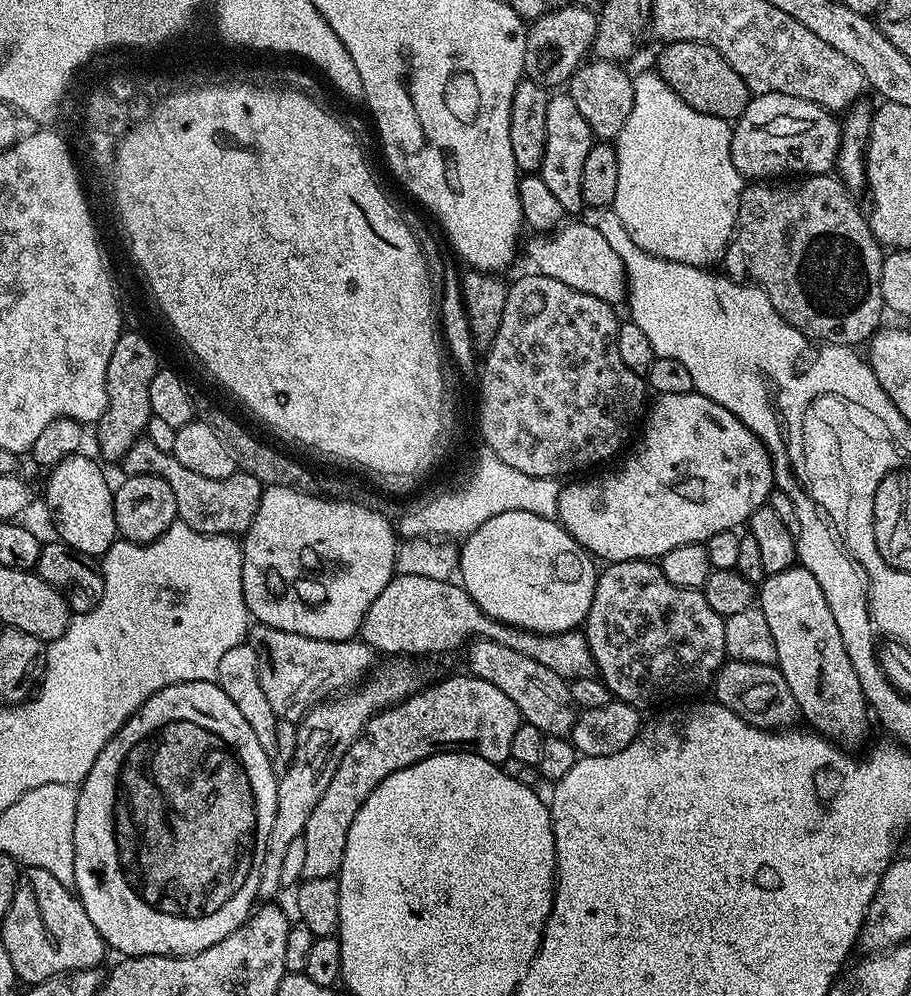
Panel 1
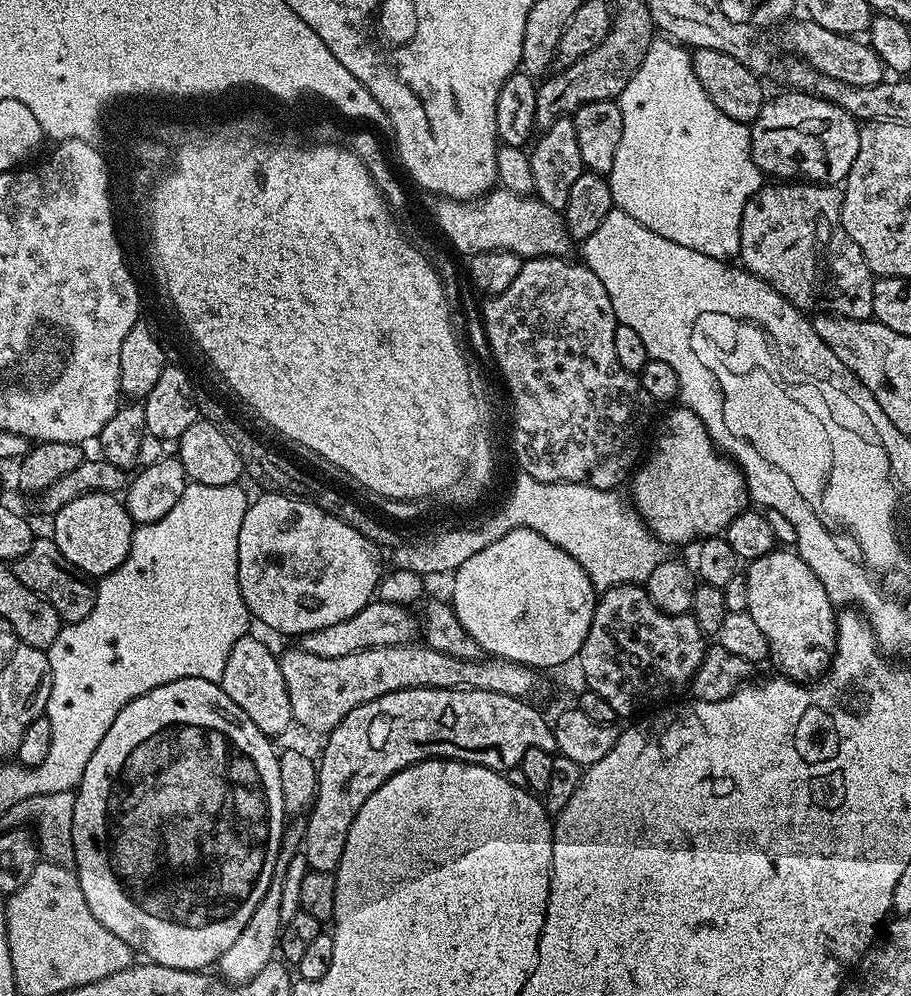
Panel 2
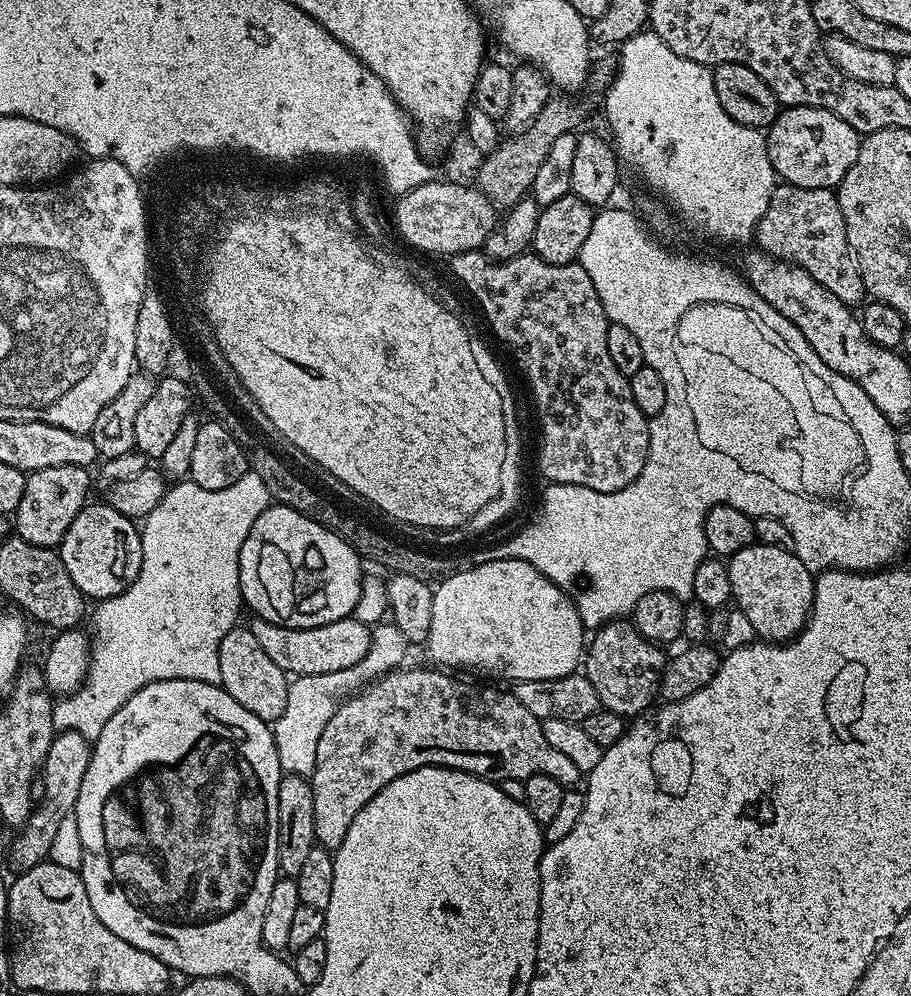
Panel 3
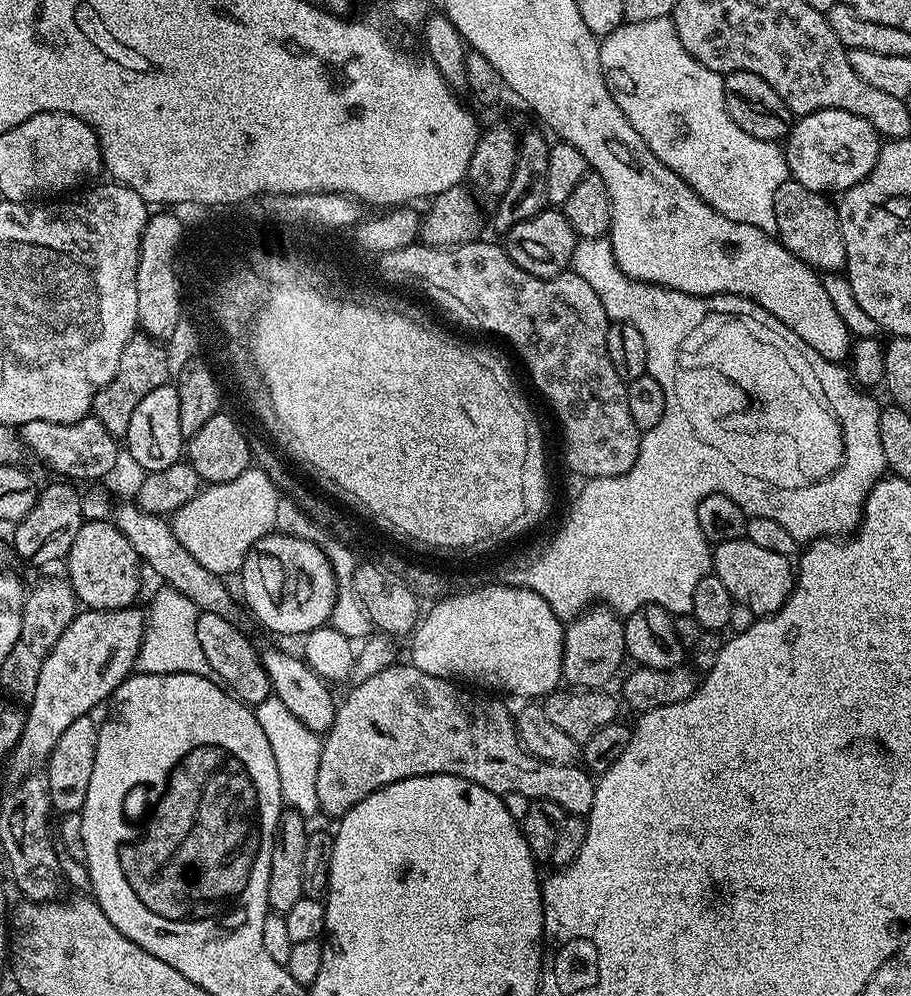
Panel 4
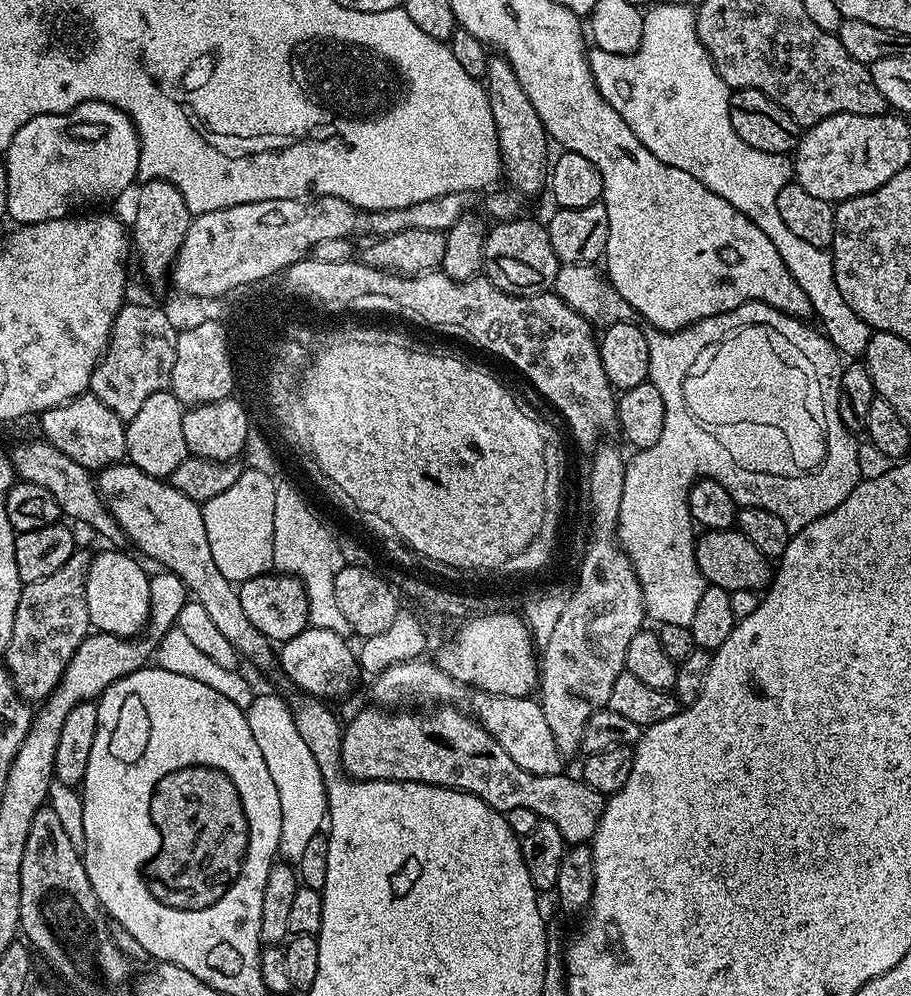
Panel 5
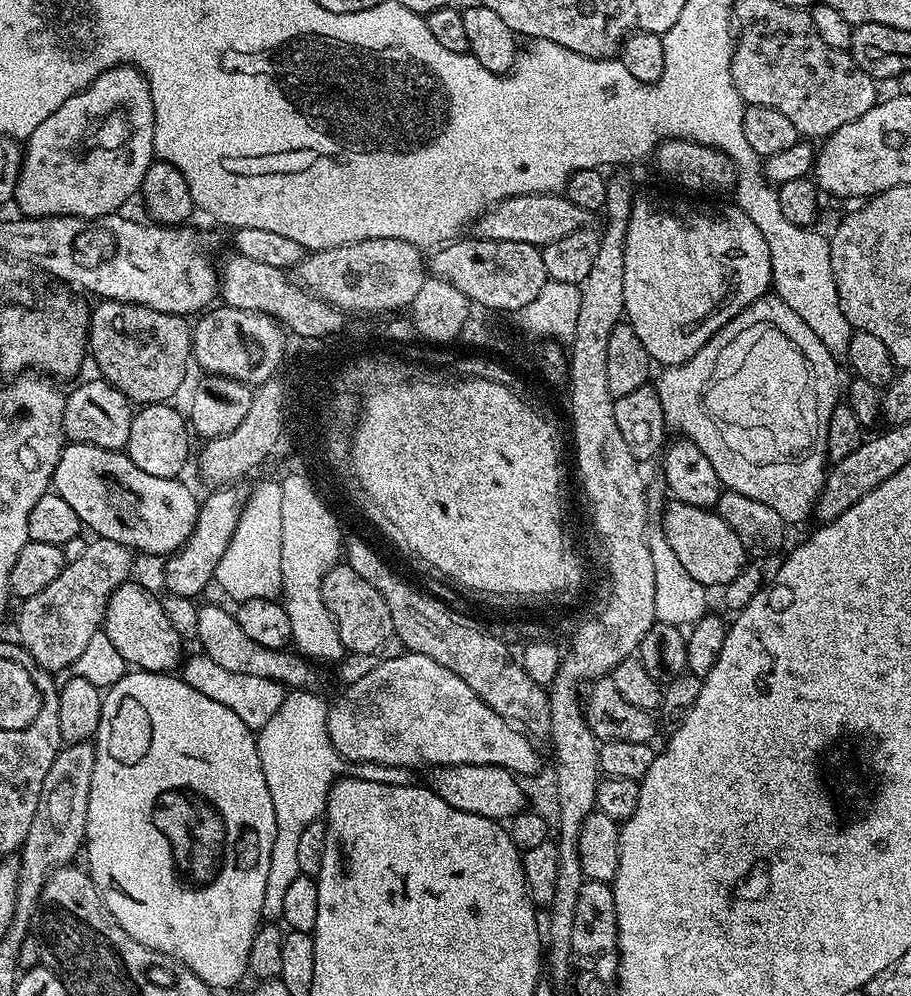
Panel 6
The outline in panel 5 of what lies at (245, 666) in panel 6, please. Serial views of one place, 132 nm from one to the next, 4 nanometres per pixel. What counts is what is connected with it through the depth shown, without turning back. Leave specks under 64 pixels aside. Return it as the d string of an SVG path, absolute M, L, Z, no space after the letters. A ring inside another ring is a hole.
M309 626L281 645L278 666L305 695L330 700L332 696L342 696L350 691L360 674L357 653L348 643L345 637L332 630Z

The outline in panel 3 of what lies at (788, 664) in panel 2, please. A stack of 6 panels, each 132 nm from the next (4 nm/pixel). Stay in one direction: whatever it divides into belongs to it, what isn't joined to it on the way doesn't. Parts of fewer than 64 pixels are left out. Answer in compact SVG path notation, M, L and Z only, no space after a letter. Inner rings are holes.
M757 542L727 557L726 563L735 607L750 618L761 641L787 644L803 630L812 612L816 581L814 573L802 566L795 552L778 550L778 546Z

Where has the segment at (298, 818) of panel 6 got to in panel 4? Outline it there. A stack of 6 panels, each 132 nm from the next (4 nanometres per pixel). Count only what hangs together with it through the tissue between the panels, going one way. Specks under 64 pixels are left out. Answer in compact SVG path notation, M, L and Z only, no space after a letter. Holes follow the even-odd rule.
M275 694L255 705L254 711L258 718L258 726L262 726L262 734L266 734L266 742L270 742L270 750L274 750L274 766L278 766L278 782L280 798L287 807L298 810L306 818L312 818L320 812L318 802L318 762L320 761L321 737L312 732Z

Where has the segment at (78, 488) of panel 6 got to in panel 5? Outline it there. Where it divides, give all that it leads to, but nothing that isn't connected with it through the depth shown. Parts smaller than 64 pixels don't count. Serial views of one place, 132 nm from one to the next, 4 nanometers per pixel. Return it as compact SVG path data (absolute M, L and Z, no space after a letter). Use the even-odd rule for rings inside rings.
M131 462L113 464L103 469L98 476L100 499L108 505L109 512L116 518L125 537L132 539L137 553L145 552L152 560L160 563L161 569L173 572L184 580L191 599L196 600L210 614L214 626L236 647L245 661L256 668L268 668L277 663L273 641L268 640L246 618L242 610L237 585L223 576L222 570L210 554L210 538L206 538L204 510L196 501L186 498L171 483L155 476L147 476L141 468L135 468Z

